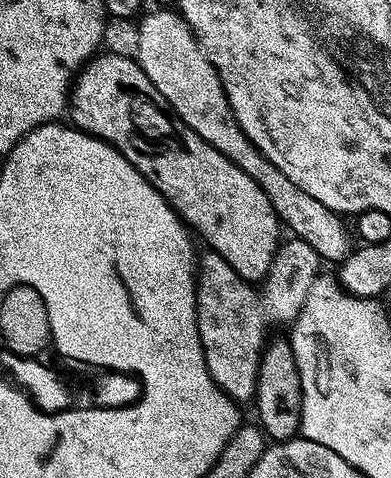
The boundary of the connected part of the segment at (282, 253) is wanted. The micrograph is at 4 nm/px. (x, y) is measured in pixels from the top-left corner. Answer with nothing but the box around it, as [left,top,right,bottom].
[196,236,321,402]

